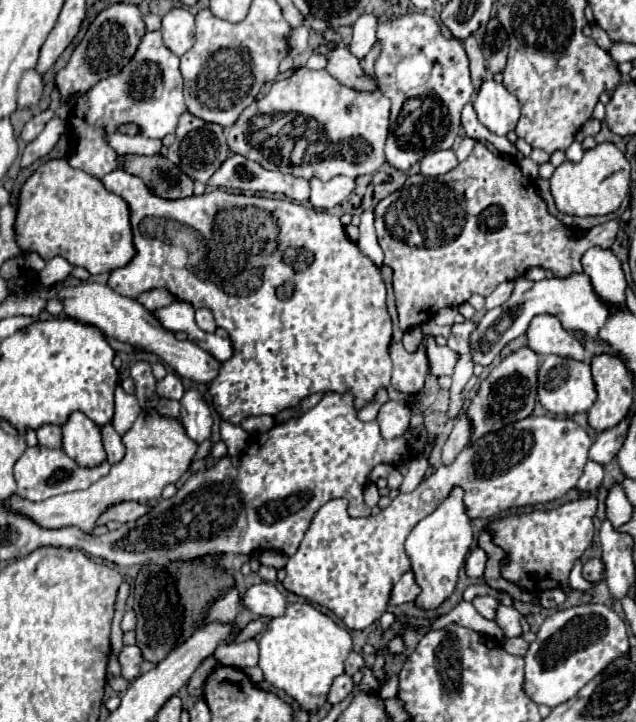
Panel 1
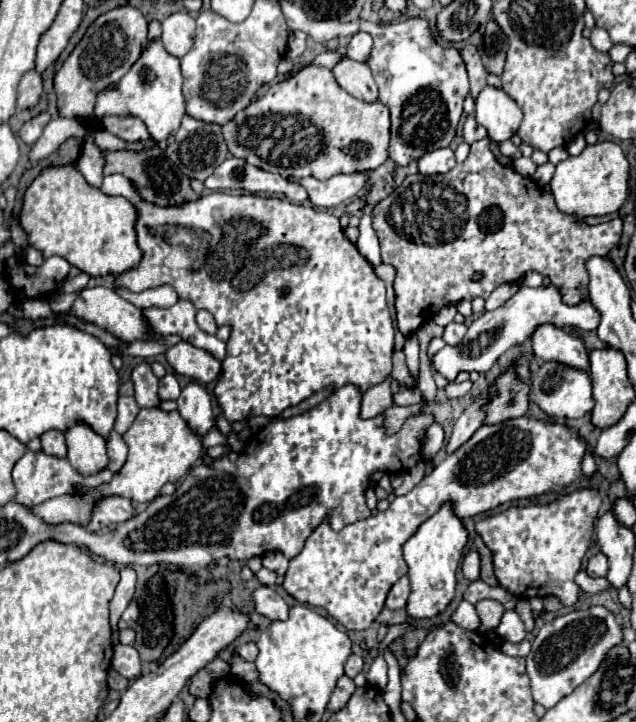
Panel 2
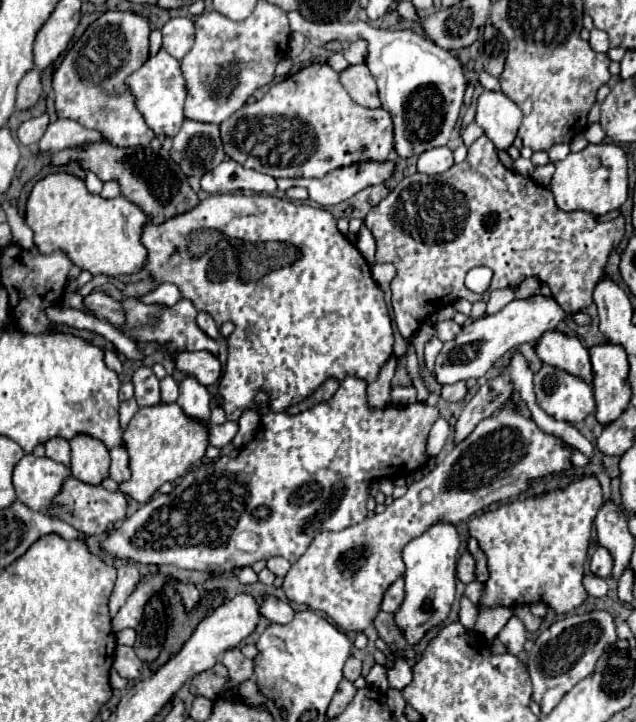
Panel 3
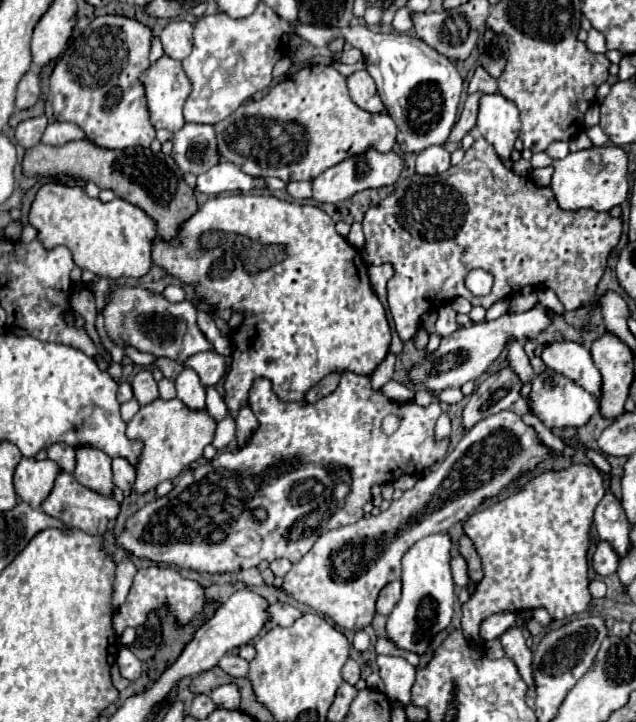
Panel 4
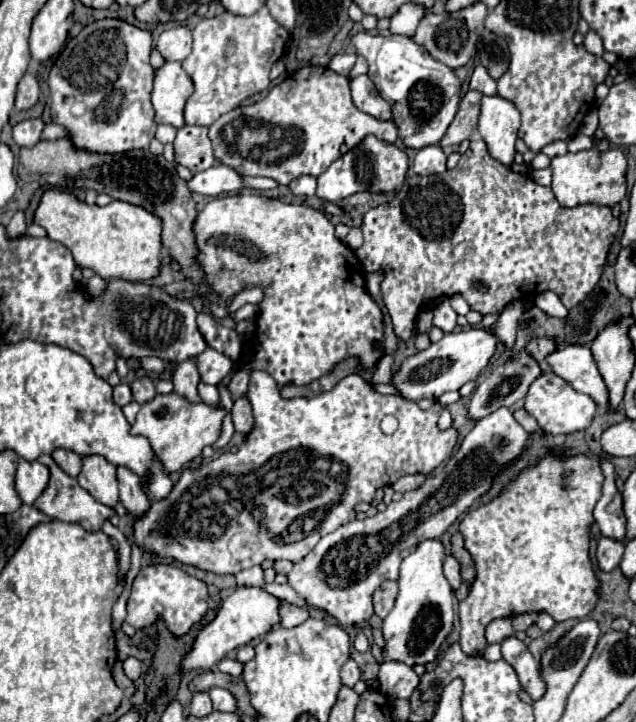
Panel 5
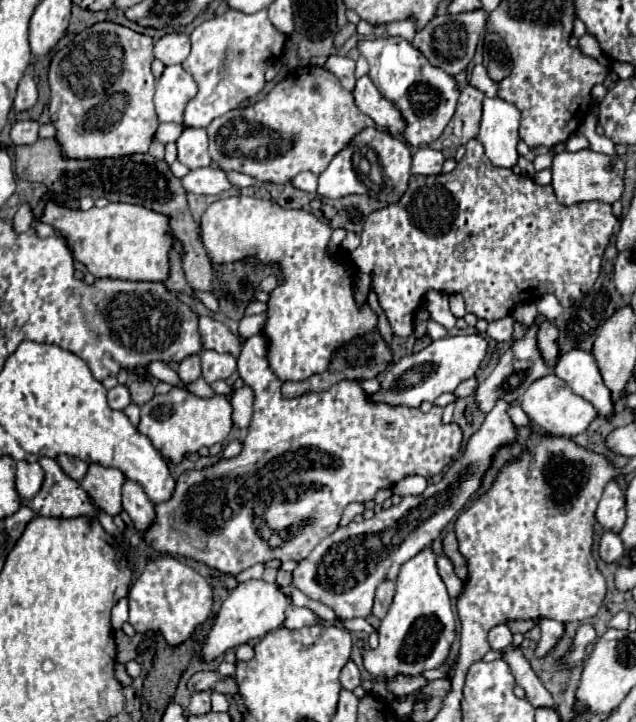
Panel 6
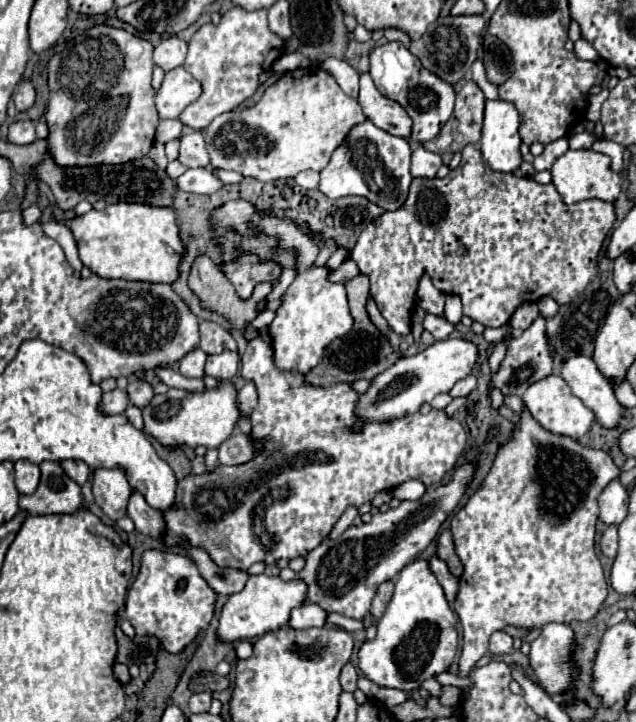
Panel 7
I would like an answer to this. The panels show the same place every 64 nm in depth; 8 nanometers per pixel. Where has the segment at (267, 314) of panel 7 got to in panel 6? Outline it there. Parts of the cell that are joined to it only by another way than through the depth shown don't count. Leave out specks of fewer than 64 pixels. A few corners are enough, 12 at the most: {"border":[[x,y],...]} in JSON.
{"border":[[266,314],[244,316],[238,328],[240,336],[248,340],[264,326]]}

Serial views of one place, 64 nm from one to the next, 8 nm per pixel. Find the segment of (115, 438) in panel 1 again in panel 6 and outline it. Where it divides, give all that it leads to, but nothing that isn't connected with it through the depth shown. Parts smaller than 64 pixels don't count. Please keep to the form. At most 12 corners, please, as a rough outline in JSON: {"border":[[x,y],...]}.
{"border":[[124,480],[122,508],[140,532],[154,520],[154,504],[134,480]]}

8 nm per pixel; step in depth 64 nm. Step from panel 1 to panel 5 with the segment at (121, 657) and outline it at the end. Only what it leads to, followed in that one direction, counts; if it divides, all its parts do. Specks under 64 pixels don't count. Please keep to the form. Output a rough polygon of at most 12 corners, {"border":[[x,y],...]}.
{"border":[[128,656],[124,674],[130,680],[138,680],[142,674],[142,664],[138,658]]}

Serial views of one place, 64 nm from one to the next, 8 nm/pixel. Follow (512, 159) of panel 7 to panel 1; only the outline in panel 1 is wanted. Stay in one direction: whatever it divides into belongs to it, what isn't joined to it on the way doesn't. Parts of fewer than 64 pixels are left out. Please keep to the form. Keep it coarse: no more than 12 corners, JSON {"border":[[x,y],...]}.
{"border":[[494,78],[472,104],[478,120],[498,136],[514,130],[520,104]]}

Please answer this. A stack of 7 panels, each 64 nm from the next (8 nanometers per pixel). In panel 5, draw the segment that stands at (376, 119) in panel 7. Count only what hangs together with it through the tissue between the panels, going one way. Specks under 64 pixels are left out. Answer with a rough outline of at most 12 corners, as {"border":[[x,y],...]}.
{"border":[[350,80],[354,104],[380,120],[392,120],[386,100],[378,98],[372,80]]}

